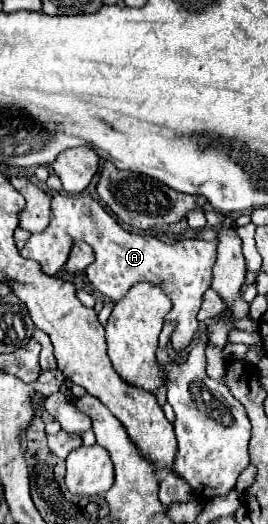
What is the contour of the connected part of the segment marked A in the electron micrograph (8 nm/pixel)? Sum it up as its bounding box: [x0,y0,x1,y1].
[20,194,219,354]

